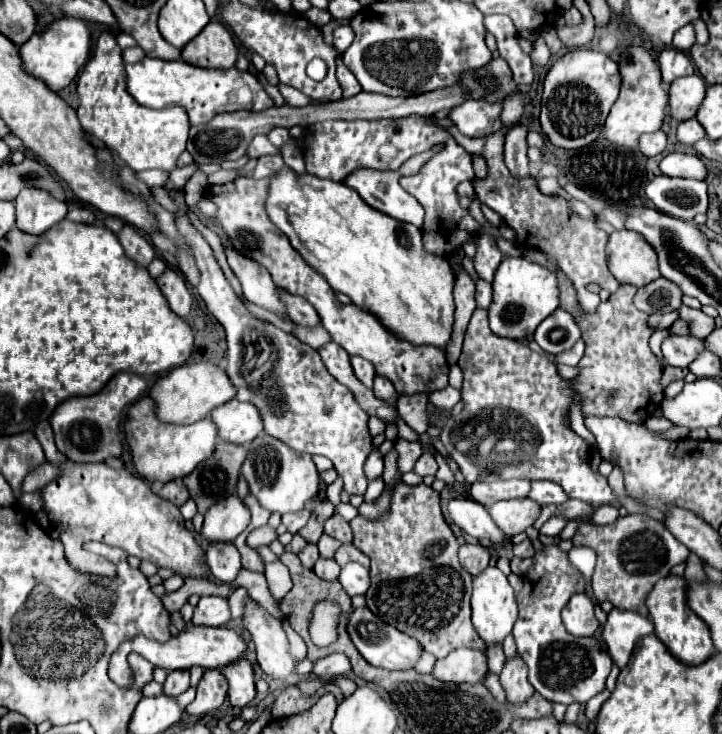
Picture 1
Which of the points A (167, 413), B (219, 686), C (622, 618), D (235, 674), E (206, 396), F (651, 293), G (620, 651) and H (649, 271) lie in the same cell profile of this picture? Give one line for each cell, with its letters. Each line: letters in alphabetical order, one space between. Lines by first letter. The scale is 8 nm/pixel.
A E
B
C G
D
F
H

